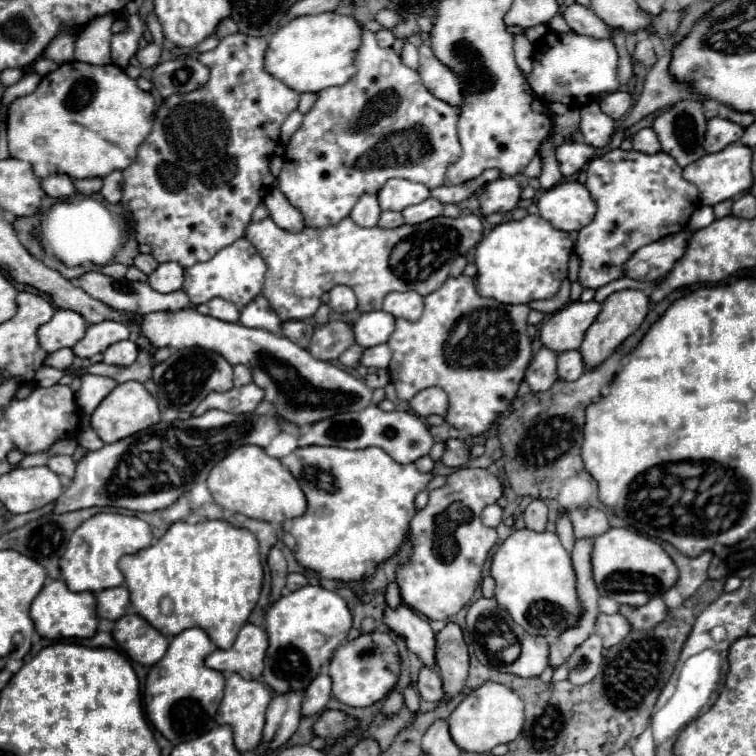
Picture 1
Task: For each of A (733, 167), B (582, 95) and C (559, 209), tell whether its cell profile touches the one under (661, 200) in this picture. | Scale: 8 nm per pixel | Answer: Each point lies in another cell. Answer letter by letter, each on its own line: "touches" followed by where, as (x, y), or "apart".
A: touches (692, 184)
B: apart
C: touches (595, 203)

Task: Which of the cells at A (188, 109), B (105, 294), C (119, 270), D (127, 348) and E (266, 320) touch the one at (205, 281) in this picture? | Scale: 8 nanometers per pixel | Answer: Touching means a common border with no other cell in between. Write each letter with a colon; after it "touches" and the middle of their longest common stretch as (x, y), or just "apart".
A: touches (216, 253)
B: touches (188, 297)
C: apart
D: apart
E: touches (250, 301)

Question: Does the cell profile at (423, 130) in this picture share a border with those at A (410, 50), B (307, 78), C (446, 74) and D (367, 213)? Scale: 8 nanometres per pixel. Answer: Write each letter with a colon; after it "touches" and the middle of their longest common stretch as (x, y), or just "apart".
A: touches (404, 62)
B: touches (352, 62)
C: touches (432, 93)
D: touches (359, 198)

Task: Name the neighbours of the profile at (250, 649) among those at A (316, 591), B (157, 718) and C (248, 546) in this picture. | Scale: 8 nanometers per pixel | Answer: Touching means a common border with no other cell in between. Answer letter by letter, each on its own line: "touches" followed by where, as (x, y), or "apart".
A: touches (265, 652)
B: touches (210, 667)
C: touches (233, 640)

